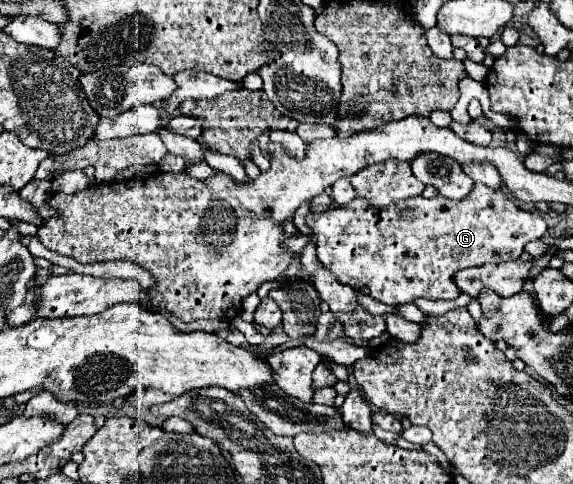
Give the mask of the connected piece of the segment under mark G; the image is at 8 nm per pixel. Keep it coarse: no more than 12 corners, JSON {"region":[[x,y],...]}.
{"region":[[477,182],[307,214],[317,258],[377,302],[455,300],[517,260],[539,214]]}

